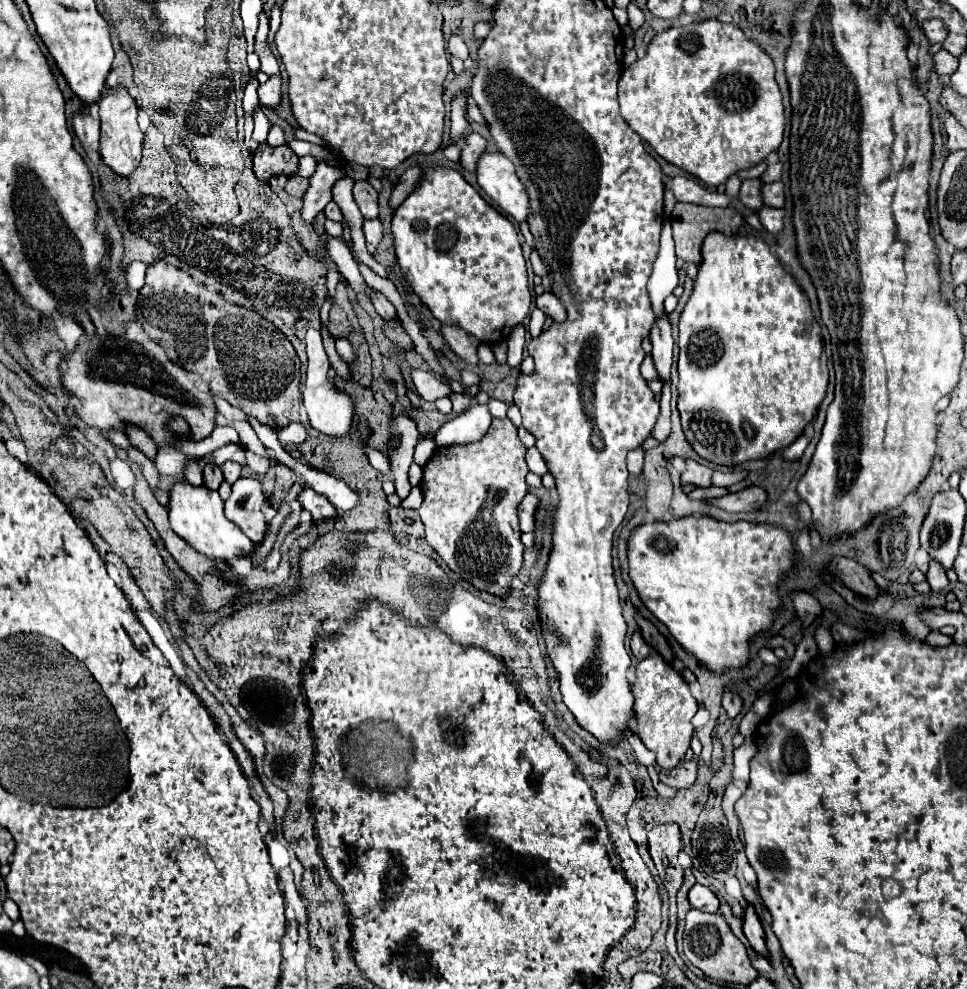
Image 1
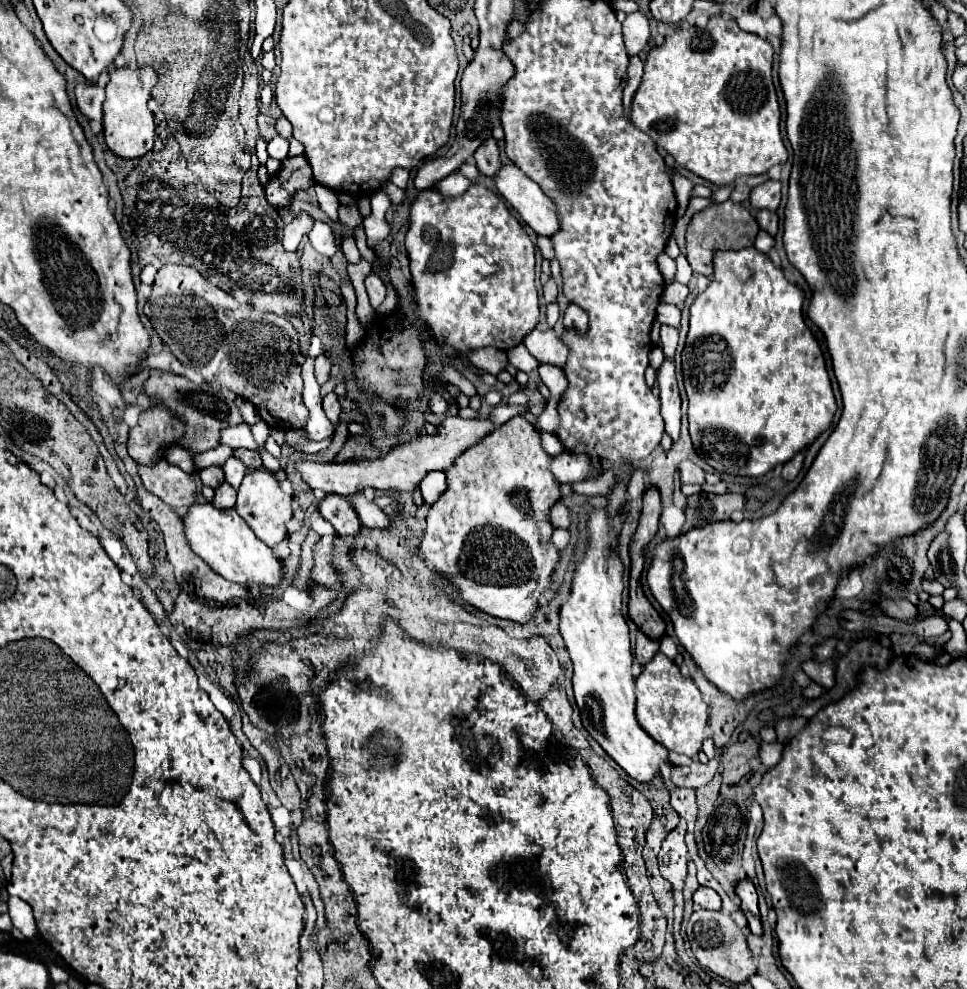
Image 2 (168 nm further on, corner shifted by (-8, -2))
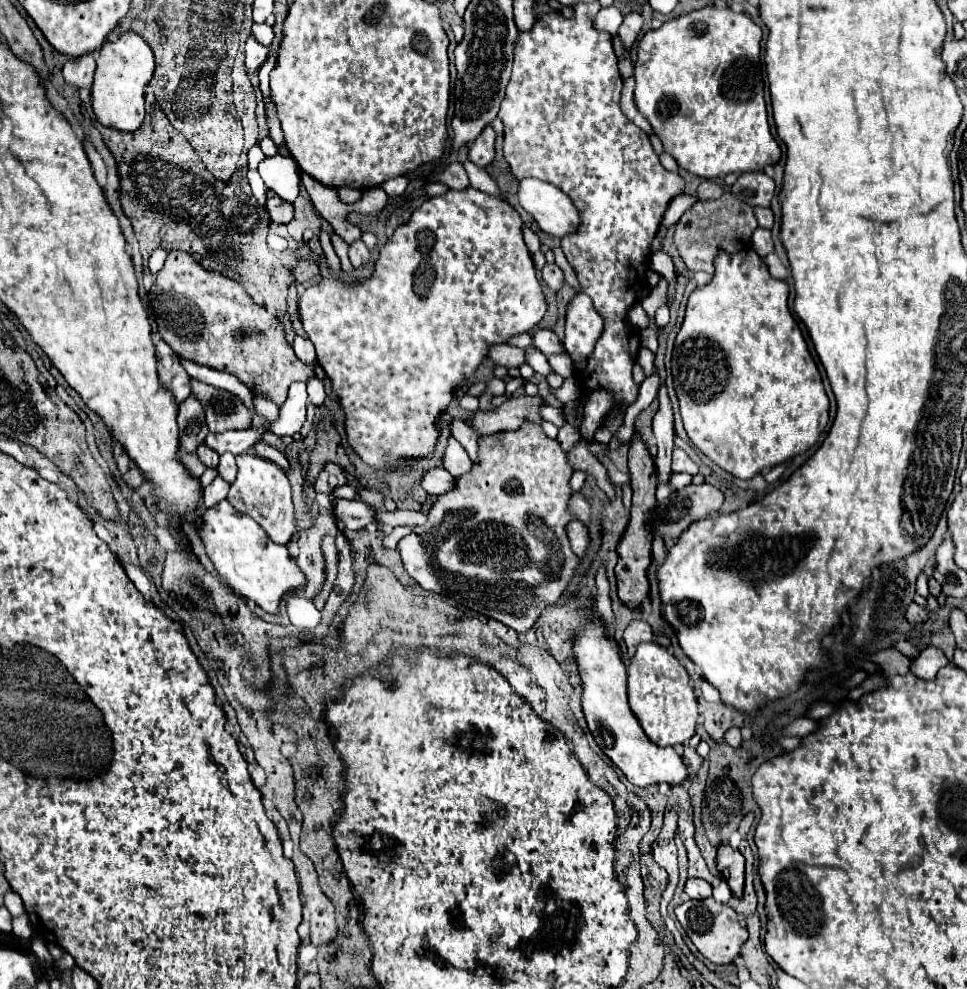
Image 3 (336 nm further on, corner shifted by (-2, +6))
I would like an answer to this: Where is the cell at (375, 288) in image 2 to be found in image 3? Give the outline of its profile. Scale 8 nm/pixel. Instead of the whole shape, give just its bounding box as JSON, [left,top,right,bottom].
[348,238,370,268]

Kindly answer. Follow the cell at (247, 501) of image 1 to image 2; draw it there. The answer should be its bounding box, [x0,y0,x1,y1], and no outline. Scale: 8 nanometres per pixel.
[236,468,292,546]

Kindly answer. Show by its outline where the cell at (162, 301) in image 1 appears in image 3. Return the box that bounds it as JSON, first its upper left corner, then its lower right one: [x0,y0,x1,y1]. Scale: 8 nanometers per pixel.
[150,252,312,404]

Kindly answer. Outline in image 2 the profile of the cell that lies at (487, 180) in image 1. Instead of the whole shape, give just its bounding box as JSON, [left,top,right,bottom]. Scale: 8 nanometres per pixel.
[494,164,558,236]

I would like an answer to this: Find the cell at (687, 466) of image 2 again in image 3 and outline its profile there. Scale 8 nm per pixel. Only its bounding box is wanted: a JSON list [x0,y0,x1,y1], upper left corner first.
[672,448,698,476]

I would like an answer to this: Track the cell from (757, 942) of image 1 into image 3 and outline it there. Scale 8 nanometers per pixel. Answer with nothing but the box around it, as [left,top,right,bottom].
[716,844,744,896]

